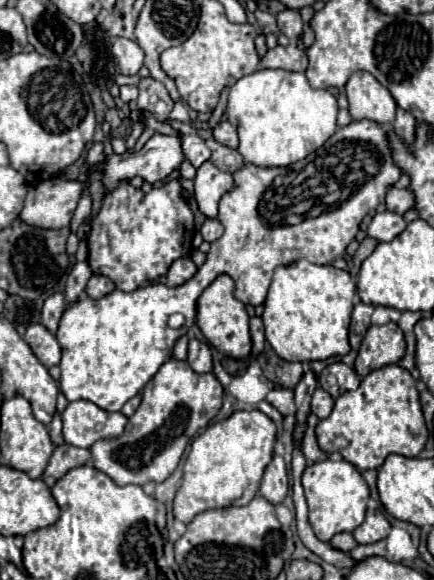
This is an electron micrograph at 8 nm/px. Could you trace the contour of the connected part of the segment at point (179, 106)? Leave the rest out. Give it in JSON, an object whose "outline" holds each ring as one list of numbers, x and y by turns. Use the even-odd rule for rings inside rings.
{"outline":[[176,102,172,112,169,114,170,120,179,120,184,123,190,123,192,120,189,116,188,110,181,102]]}

